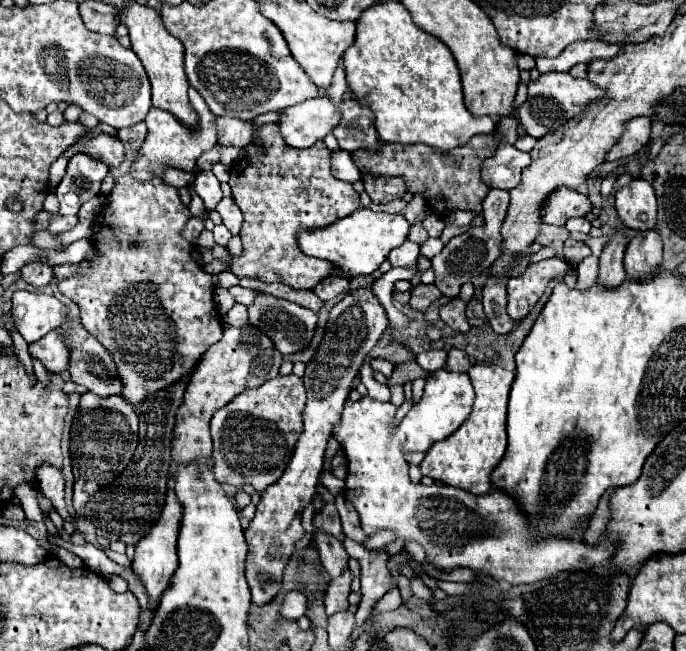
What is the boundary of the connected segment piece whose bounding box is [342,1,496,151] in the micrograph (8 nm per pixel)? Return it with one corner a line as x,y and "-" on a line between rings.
400,1
376,3
360,15
360,19
356,21
356,39
346,49
342,61
348,87
352,89
352,97
360,105
370,107
370,111
374,113
376,131
386,143
424,143
436,149
450,151
468,143
474,135
492,133
496,127
492,117
472,117
472,113
466,111
458,65
450,49
438,37
416,27
408,9

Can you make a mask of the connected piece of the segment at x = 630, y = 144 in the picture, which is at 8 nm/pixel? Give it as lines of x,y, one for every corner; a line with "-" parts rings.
636,117
634,121
630,121
624,129
622,139
616,143
616,147
608,153
606,161
616,161
620,157
628,157
638,153
648,141
650,141
650,133
652,133
652,119
650,117

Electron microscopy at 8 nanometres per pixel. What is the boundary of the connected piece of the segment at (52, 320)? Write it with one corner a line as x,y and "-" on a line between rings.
16,291
12,299
12,315
24,341
34,343
56,329
66,319
68,311
54,295

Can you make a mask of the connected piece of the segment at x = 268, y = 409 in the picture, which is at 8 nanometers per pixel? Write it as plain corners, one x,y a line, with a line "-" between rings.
278,375
276,379
270,379
258,389
248,389
240,393
236,399
232,399
224,409
218,409
212,417
212,439
214,439
214,451
212,451
212,471
216,481
230,483
234,487
252,485
256,491
264,491
268,485
274,485
292,455
292,445
296,445
298,435
302,433
302,411
306,405
306,389
300,377

